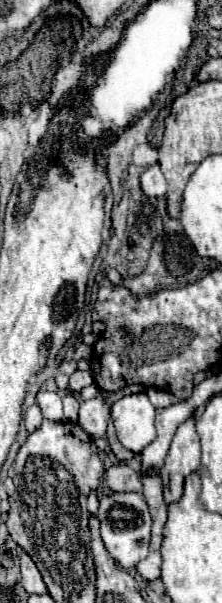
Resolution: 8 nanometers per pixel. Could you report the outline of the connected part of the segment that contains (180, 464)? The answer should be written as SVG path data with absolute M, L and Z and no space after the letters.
M195 411L193 415L183 421L171 441L171 449L165 457L165 465L161 469L163 479L163 499L167 503L177 501L183 495L183 479L187 473L199 469L201 449L199 449L199 435L195 431Z

